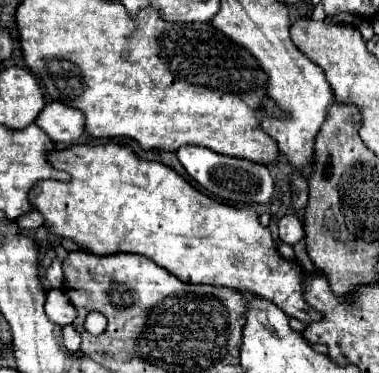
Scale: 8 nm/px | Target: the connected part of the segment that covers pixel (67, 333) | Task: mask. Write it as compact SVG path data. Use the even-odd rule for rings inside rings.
M63 326L61 336L63 336L63 344L65 344L65 348L67 348L69 352L77 352L77 350L79 350L81 338L79 338L79 334L73 330L73 326Z

